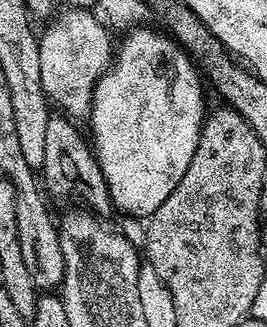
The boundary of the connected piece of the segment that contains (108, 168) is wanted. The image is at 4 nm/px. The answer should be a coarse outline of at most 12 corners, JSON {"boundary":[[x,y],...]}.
{"boundary":[[164,31],[124,33],[91,144],[119,213],[187,174],[203,76]]}

